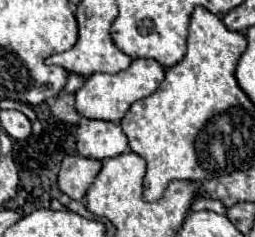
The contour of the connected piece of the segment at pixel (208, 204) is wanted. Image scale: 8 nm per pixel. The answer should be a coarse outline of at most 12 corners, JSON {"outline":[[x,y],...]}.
{"outline":[[198,198],[191,212],[212,210],[225,214],[227,208],[219,200]]}

